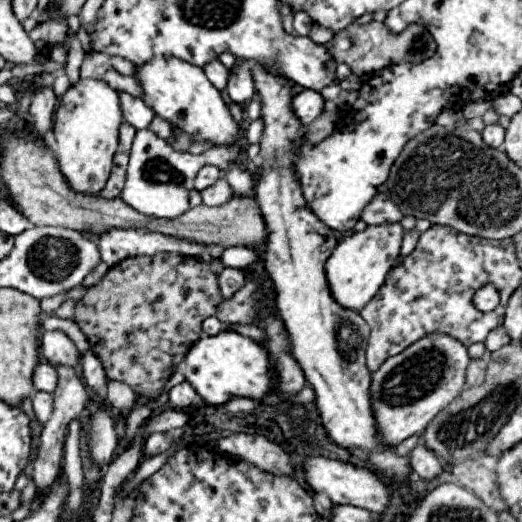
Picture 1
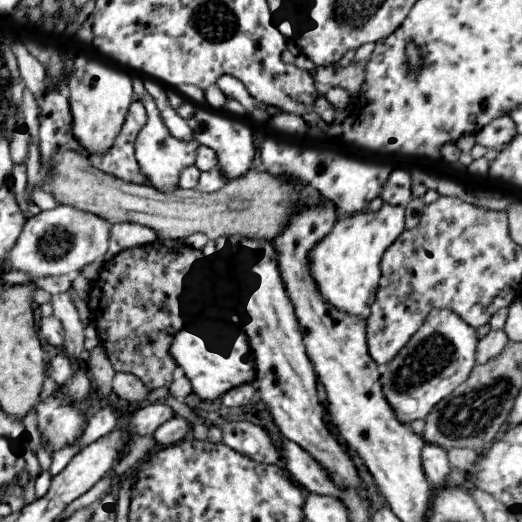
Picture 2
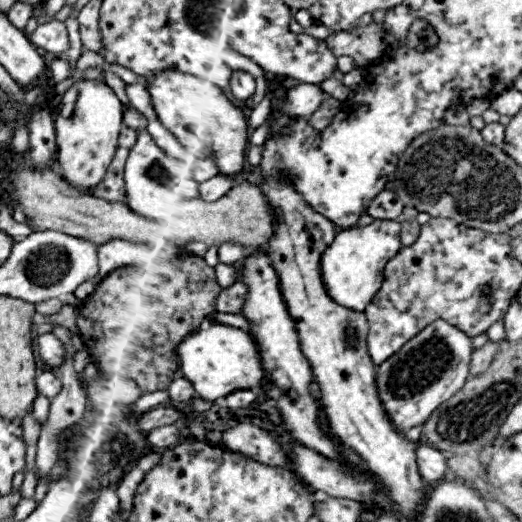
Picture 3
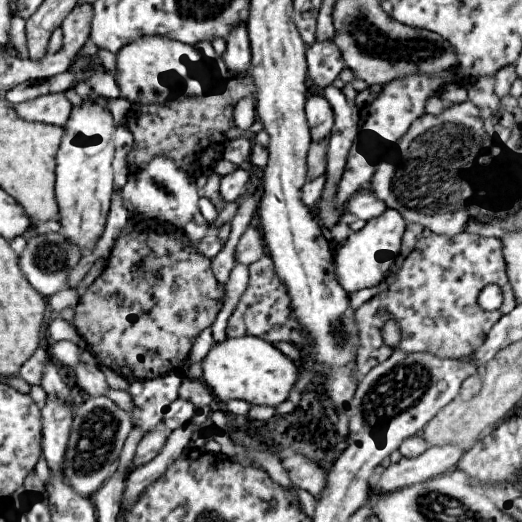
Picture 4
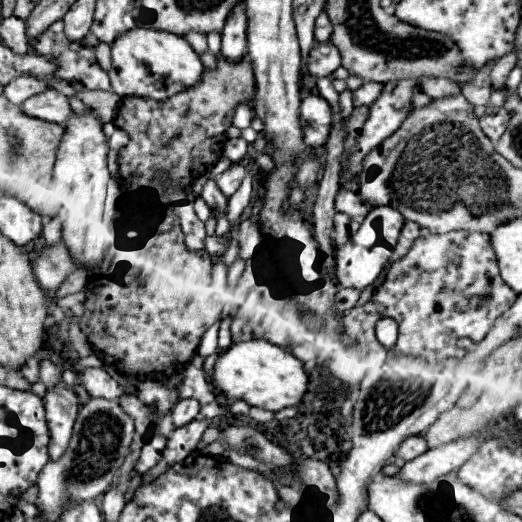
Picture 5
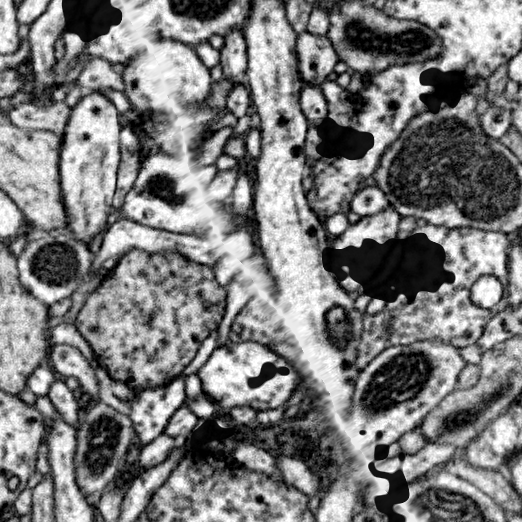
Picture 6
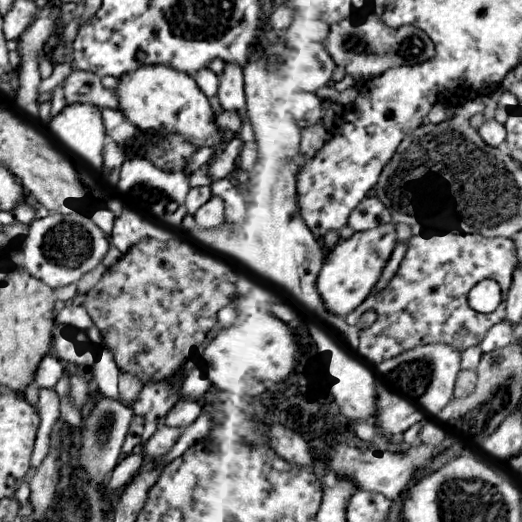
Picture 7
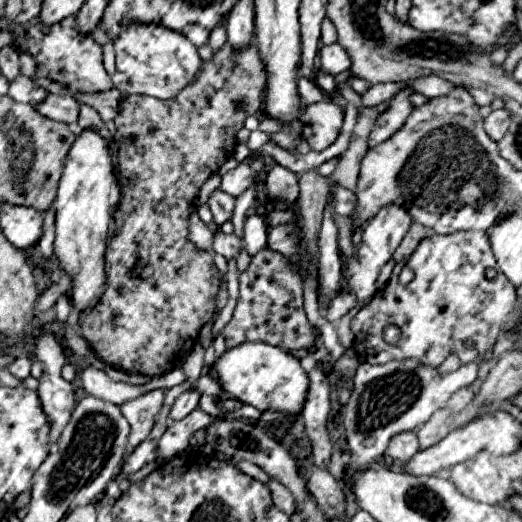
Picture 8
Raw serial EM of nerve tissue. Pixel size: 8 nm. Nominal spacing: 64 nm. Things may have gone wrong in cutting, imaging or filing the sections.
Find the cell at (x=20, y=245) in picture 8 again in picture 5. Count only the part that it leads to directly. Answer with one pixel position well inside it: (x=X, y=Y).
(x=14, y=220)

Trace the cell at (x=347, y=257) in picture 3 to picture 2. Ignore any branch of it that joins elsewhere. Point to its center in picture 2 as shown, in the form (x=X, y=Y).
(x=346, y=264)

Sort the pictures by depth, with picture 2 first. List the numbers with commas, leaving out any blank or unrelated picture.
2, 3, 1, 7, 6, 4, 5, 8

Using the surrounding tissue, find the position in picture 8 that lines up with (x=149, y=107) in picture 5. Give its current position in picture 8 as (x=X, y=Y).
(x=154, y=109)

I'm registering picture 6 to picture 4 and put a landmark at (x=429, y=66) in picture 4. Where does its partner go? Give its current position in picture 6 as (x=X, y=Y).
(x=425, y=60)

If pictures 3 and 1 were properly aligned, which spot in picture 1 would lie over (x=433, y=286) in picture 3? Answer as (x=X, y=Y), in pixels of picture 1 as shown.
(x=431, y=292)

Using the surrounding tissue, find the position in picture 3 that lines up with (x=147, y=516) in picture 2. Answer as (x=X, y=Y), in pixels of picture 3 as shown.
(x=147, y=517)

